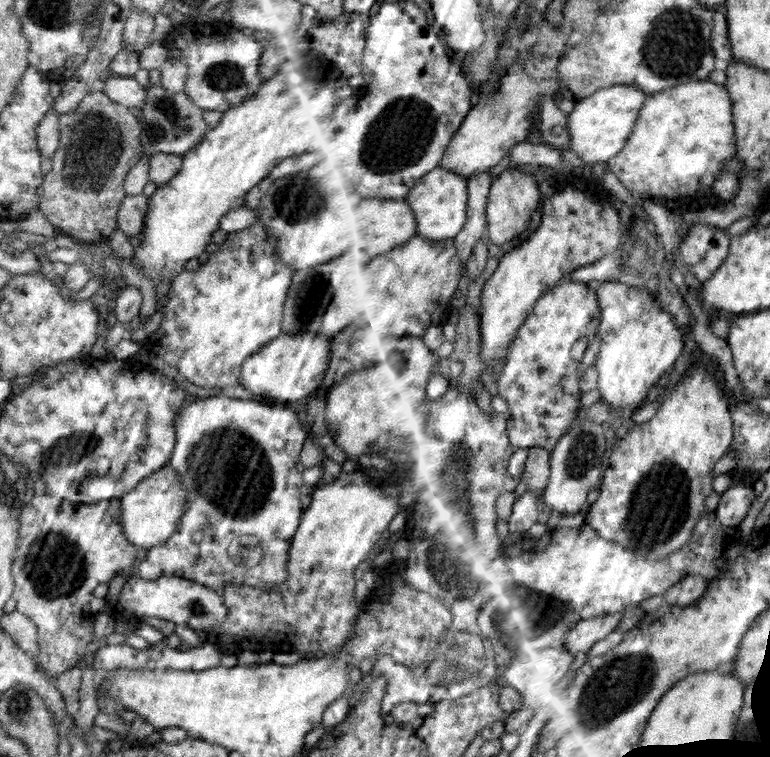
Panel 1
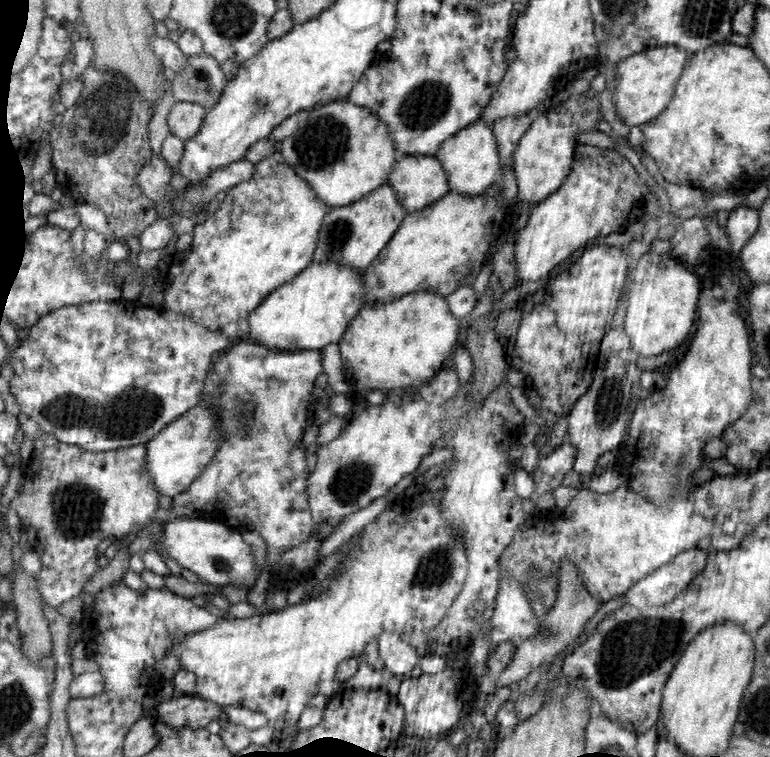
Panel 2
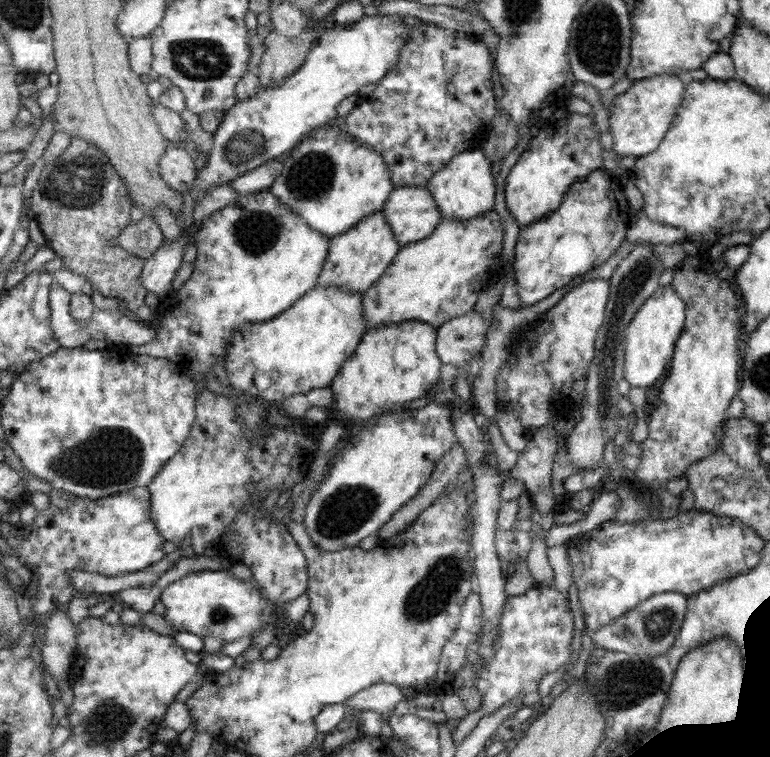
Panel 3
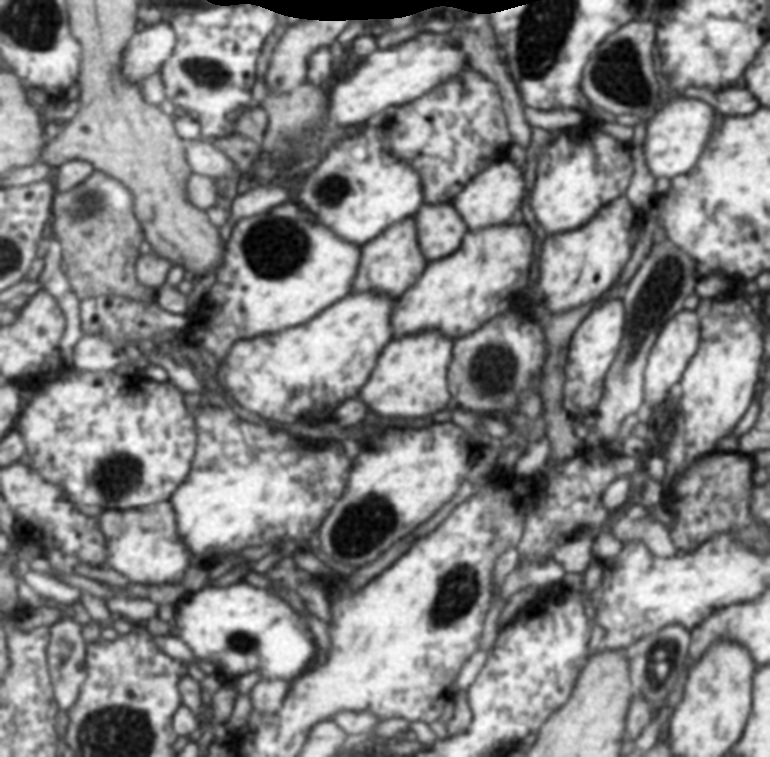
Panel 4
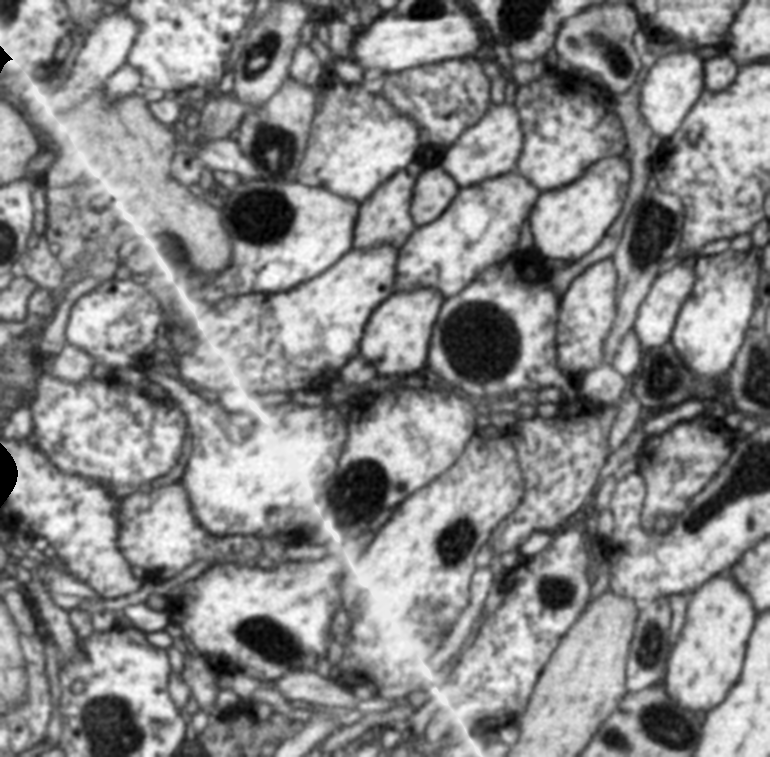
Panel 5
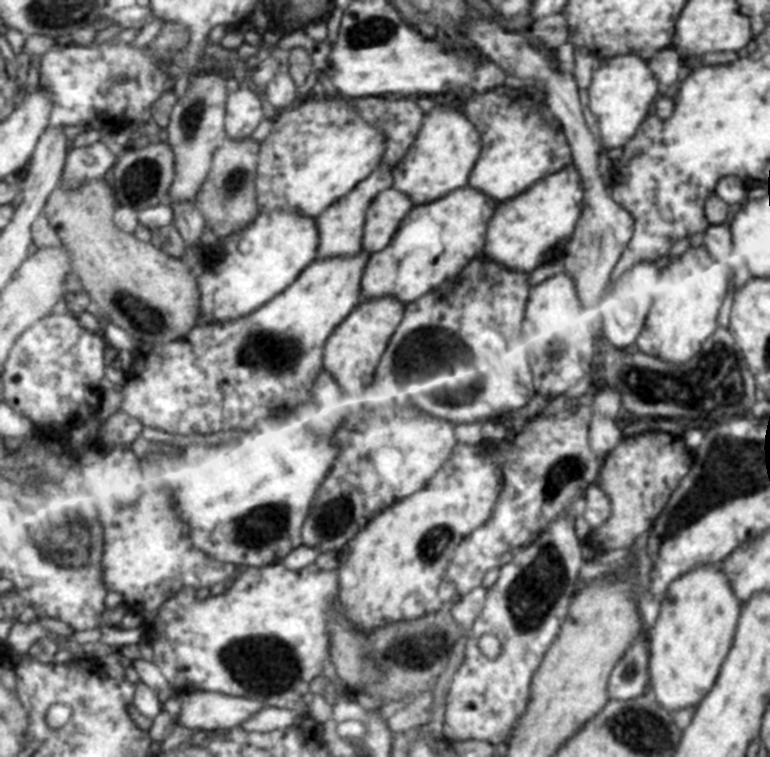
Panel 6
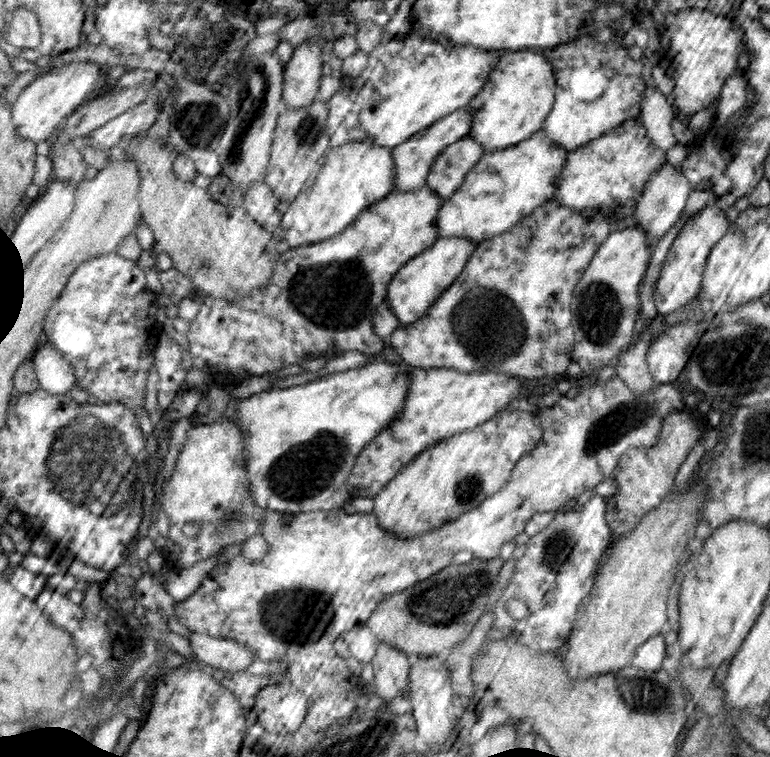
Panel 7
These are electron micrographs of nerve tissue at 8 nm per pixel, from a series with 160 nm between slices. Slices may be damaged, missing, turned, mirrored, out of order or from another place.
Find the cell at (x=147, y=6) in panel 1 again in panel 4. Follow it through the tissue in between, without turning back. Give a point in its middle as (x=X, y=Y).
(x=144, y=57)

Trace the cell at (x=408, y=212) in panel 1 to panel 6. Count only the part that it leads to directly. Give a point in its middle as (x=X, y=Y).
(x=390, y=208)

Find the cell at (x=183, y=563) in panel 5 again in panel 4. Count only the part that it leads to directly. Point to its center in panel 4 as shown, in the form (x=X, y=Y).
(x=144, y=544)

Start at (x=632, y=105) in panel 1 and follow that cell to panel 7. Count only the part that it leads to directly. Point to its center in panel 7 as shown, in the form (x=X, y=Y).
(x=699, y=49)

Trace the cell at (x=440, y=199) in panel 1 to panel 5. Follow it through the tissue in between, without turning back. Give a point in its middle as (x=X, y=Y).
(x=488, y=150)

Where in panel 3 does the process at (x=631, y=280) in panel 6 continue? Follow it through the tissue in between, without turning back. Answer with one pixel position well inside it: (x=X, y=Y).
(x=651, y=338)

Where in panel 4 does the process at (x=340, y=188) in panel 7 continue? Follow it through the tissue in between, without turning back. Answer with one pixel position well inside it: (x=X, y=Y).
(x=280, y=272)

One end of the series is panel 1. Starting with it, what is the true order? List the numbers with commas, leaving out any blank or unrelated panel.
1, 2, 3, 4, 5, 6, 7

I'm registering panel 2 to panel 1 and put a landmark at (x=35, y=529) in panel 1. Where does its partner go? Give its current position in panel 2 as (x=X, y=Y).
(x=45, y=474)

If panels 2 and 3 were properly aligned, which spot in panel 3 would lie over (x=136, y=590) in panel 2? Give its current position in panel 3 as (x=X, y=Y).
(x=125, y=636)

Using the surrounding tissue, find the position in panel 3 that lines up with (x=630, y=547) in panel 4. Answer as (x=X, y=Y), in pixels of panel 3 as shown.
(x=622, y=519)

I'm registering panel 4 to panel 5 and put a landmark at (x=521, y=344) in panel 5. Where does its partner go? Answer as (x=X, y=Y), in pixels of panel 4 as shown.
(x=537, y=375)

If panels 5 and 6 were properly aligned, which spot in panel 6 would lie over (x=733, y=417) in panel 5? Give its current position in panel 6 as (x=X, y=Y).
(x=699, y=426)

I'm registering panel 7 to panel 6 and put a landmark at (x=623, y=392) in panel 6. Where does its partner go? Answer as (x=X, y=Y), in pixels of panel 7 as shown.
(x=661, y=363)

